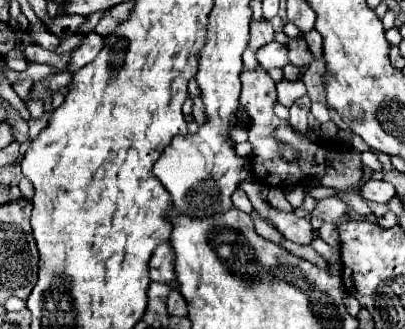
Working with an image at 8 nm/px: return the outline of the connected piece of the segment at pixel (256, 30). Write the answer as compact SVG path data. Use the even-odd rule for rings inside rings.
M267 20L253 22L251 24L251 34L249 34L249 50L257 52L265 44L269 44L273 38L275 38L275 32L273 32L273 28Z

